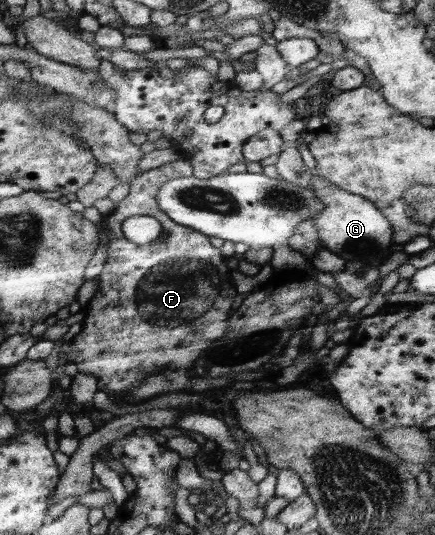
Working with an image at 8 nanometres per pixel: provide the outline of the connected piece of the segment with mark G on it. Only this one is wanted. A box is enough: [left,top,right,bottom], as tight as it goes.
[310,172,396,269]

